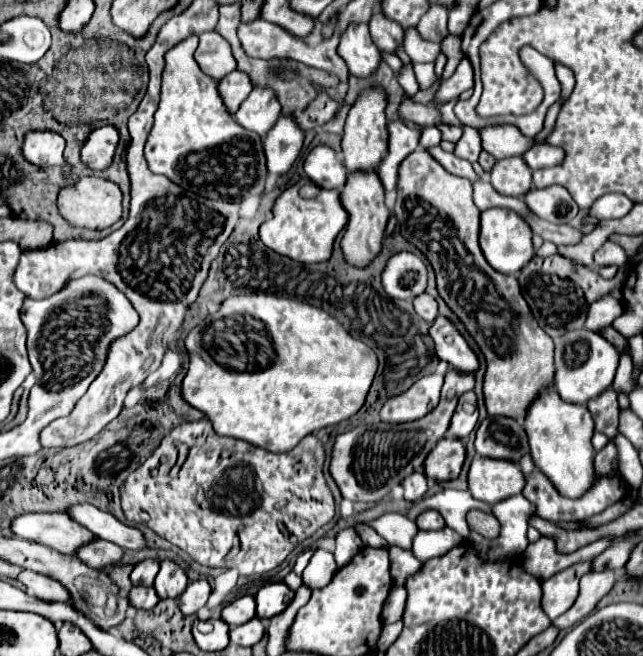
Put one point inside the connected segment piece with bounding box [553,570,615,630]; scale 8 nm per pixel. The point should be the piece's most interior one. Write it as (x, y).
(594, 585)

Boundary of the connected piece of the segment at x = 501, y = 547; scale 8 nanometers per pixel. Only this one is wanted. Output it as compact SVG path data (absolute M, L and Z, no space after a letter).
M521 494L501 500L491 508L493 516L501 524L501 532L493 540L483 540L479 534L471 532L468 541L473 550L477 550L477 556L487 562L505 562L519 558L527 548L527 528L529 518L537 516L535 506L523 498Z

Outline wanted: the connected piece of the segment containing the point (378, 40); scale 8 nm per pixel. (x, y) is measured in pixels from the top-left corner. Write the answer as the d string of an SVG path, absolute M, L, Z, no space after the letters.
M375 12L371 16L369 30L373 42L381 52L395 54L397 48L403 44L403 28L399 28L399 24L395 24L393 20L387 20L381 12Z

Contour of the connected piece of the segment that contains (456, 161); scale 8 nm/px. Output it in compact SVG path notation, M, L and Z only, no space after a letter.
M441 146L427 148L427 152L429 152L447 172L451 172L451 174L455 174L455 176L463 176L463 178L467 178L467 180L471 180L471 182L479 180L479 176L473 172L473 168L471 168L471 164L469 164L467 160L461 160L461 158L457 158L455 154L449 154L449 152L441 150Z

